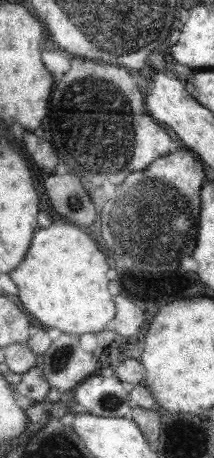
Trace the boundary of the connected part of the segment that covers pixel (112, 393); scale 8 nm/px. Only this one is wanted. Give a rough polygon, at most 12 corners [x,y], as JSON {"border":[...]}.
{"border":[[92,375],[71,402],[96,416],[126,417],[118,377]]}

